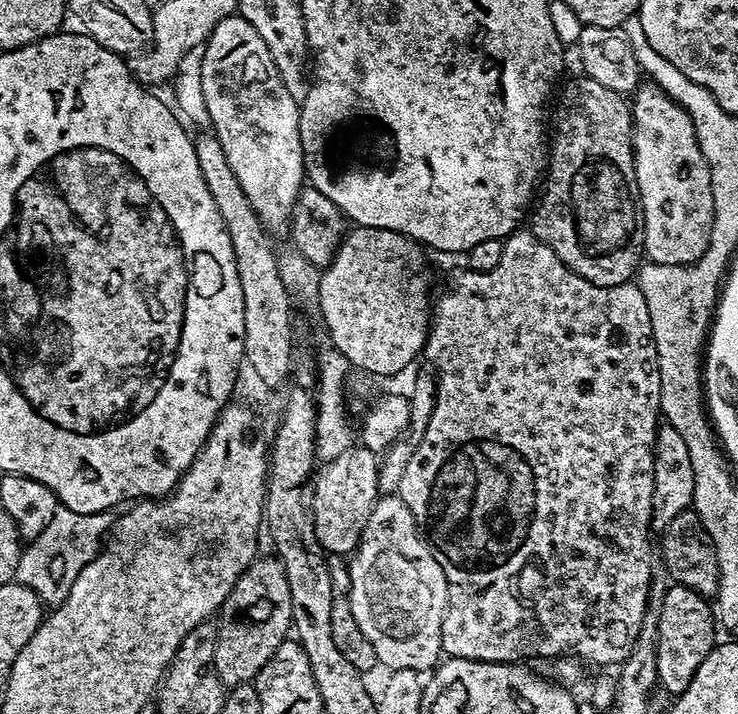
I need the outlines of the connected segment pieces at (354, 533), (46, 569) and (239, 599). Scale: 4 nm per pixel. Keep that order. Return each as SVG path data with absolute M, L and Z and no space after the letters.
M354 444L338 457L327 461L317 473L312 489L315 534L329 555L349 555L360 544L370 514L380 496L379 457L361 444Z
M63 506L57 507L54 518L50 518L50 526L21 551L16 580L38 593L45 605L61 604L70 594L74 578L78 578L80 571L100 553L102 541L113 523L111 511L78 514Z
M261 555L256 561L240 575L238 582L234 582L234 590L226 598L226 602L220 607L218 613L218 646L214 650L214 662L216 673L225 686L239 684L251 684L257 674L274 658L274 650L282 646L284 640L289 639L293 631L292 603L290 602L290 582L286 578L284 564L275 555Z

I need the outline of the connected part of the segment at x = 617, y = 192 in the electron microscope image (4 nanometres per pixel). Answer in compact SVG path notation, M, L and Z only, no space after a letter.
M573 76L567 81L569 84L560 92L560 105L556 108L556 137L551 137L550 151L546 156L546 175L542 180L542 191L535 205L536 213L532 216L530 231L554 254L558 254L560 261L574 274L586 278L586 282L594 282L594 286L618 286L629 283L637 275L642 264L642 249L644 247L644 211L640 208L640 195L636 181L636 155L632 153L632 106L626 99L625 93L615 92L602 82L594 82L589 76Z

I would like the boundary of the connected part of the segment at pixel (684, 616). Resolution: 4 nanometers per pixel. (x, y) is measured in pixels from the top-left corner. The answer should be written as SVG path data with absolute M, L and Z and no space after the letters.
M681 584L665 587L656 627L656 679L659 687L675 698L683 694L694 678L706 654L718 643L718 620L711 603Z

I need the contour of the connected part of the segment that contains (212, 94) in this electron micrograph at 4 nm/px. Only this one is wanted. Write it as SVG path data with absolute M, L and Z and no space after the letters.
M233 14L218 22L203 50L202 95L206 98L206 110L210 110L211 131L216 133L218 142L222 142L226 162L230 162L230 170L237 175L238 186L242 186L242 194L246 194L250 206L254 206L254 214L258 214L262 226L269 234L287 233L296 199L306 184L300 104L290 90L286 90L278 66L274 66L274 58L270 58L270 50L266 50L266 42L262 42L262 34L258 34L244 16Z

